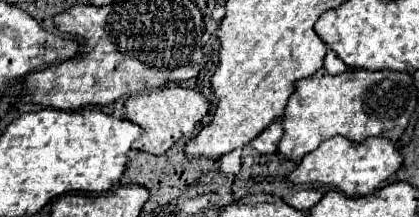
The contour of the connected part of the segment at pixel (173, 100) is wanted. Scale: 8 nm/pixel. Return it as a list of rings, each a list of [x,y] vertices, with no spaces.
[[[166,85],[148,95],[132,95],[126,99],[124,105],[126,105],[124,119],[132,121],[144,129],[144,135],[134,141],[132,149],[146,151],[152,155],[166,153],[182,135],[192,133],[210,109],[210,103],[202,93],[180,87],[180,85]]]

